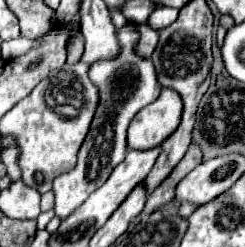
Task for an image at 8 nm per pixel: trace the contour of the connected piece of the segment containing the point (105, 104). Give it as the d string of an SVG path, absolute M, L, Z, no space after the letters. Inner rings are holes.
M130 22L116 30L120 52L116 58L110 60L98 60L90 66L88 76L92 84L98 88L98 108L90 124L90 132L86 134L80 150L78 150L78 162L70 172L64 172L54 178L52 192L56 196L56 216L62 220L70 216L70 212L76 210L96 188L100 188L110 172L126 158L126 128L130 120L136 116L140 108L150 104L160 96L160 84L156 78L156 68L150 58L144 58L136 52L136 46L140 42L140 30L138 24Z

